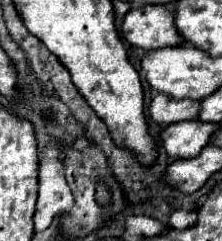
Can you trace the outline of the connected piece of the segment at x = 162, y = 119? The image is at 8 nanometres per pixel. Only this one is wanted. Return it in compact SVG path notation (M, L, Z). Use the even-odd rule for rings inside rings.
M159 93L149 107L151 119L159 125L171 125L179 121L199 119L199 101L193 99L173 99Z

